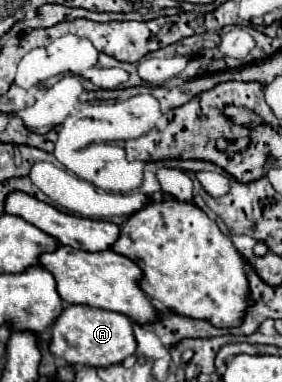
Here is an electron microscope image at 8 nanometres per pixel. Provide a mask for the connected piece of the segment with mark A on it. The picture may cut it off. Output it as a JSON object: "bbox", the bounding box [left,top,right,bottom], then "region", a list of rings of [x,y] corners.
{"bbox":[49,306,135,366],"region":[[[69,306],[65,308],[51,326],[49,352],[69,364],[79,366],[111,366],[123,362],[127,356],[135,354],[135,336],[131,320],[125,314],[109,312],[91,306]]]}

